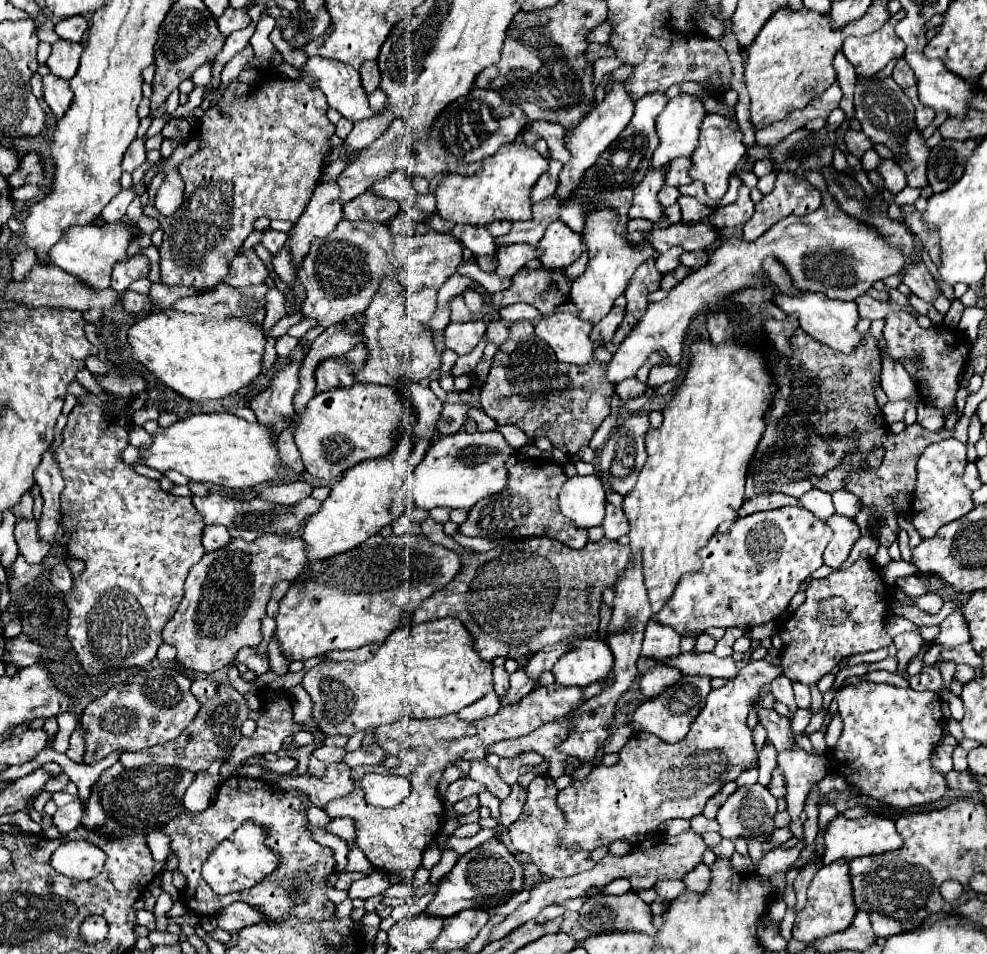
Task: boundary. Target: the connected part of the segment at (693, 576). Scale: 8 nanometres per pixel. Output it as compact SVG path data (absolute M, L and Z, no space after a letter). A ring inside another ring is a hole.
M780 507L772 511L760 511L738 521L722 523L706 547L700 549L702 569L682 577L670 601L656 615L656 621L670 625L678 633L704 631L708 627L742 627L750 629L774 621L788 607L790 599L798 593L800 583L810 577L818 567L824 565L822 553L830 541L830 529L826 523L816 519L804 507Z

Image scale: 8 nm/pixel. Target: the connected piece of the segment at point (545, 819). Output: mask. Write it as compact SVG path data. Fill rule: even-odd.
M536 777L528 785L528 799L526 799L522 815L518 817L518 821L514 821L508 827L508 837L510 837L512 847L516 851L526 851L532 857L532 863L548 879L562 879L562 877L578 875L582 871L590 871L608 853L606 845L596 847L594 851L584 851L584 849L562 847L558 843L560 841L558 831L562 831L566 827L566 817L556 803L556 795L558 795L558 789L556 789L552 777Z

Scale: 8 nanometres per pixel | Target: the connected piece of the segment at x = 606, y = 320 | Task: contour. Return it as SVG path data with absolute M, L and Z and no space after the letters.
M612 307L612 311L610 311L606 317L602 317L600 323L596 323L596 325L592 327L590 339L592 339L592 341L598 341L602 347L610 345L616 327L622 323L622 317L624 317L624 309Z

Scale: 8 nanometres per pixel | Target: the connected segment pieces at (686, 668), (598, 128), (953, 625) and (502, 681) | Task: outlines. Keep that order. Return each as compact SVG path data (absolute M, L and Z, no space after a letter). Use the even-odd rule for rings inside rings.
M684 653L666 661L672 667L678 667L682 673L688 675L708 675L708 677L722 677L734 679L738 675L738 667L732 657L716 657L714 653Z
M614 81L610 91L606 93L604 101L598 107L594 107L590 115L584 117L582 125L578 125L578 129L570 137L564 137L572 159L562 169L558 193L562 193L562 189L566 189L566 193L570 193L572 189L578 187L584 171L588 167L592 167L598 161L598 157L610 147L610 143L624 131L624 127L630 123L632 115L634 115L634 97L630 97L630 91L626 89L626 81Z
M952 613L940 623L940 635L932 643L942 643L946 649L958 647L968 641L968 629L962 621L962 613Z
M494 667L494 689L498 695L506 695L508 691L508 671L504 667Z

